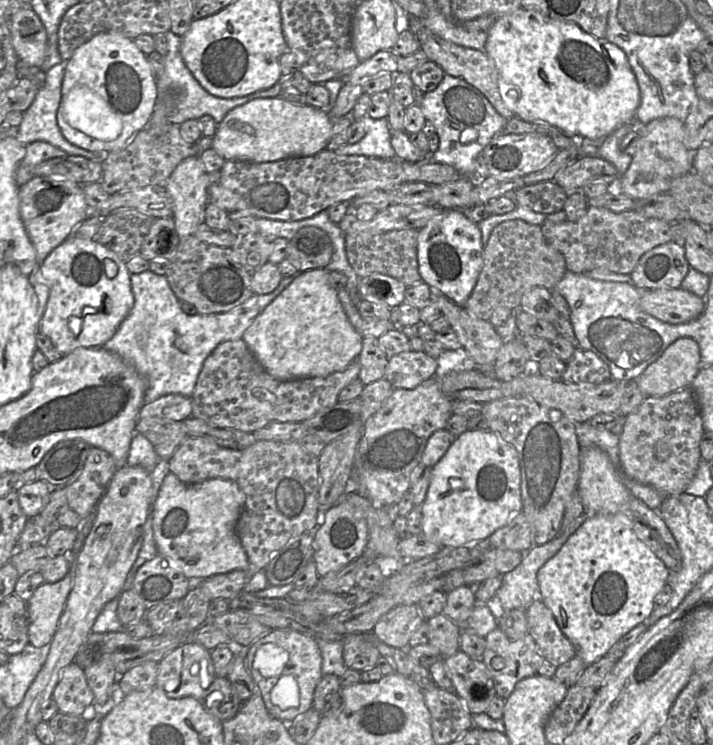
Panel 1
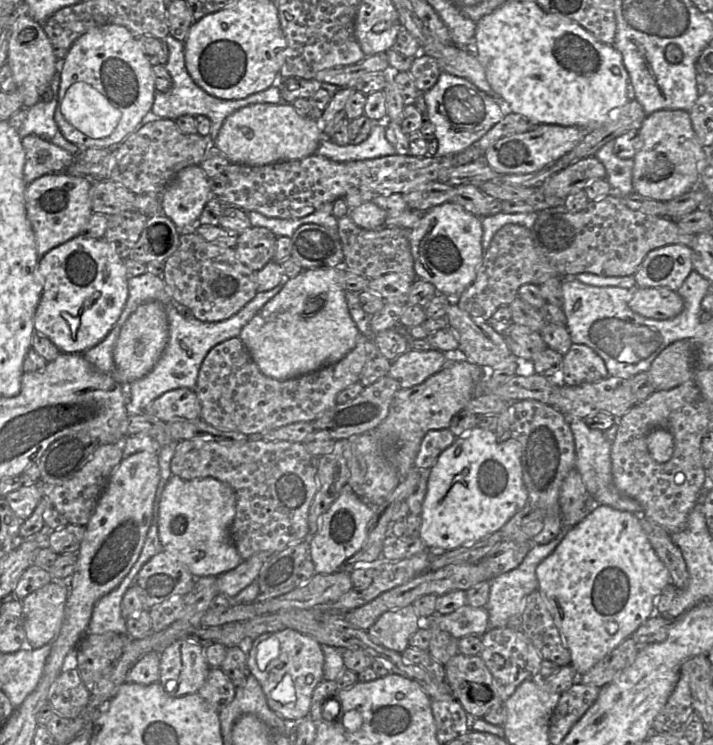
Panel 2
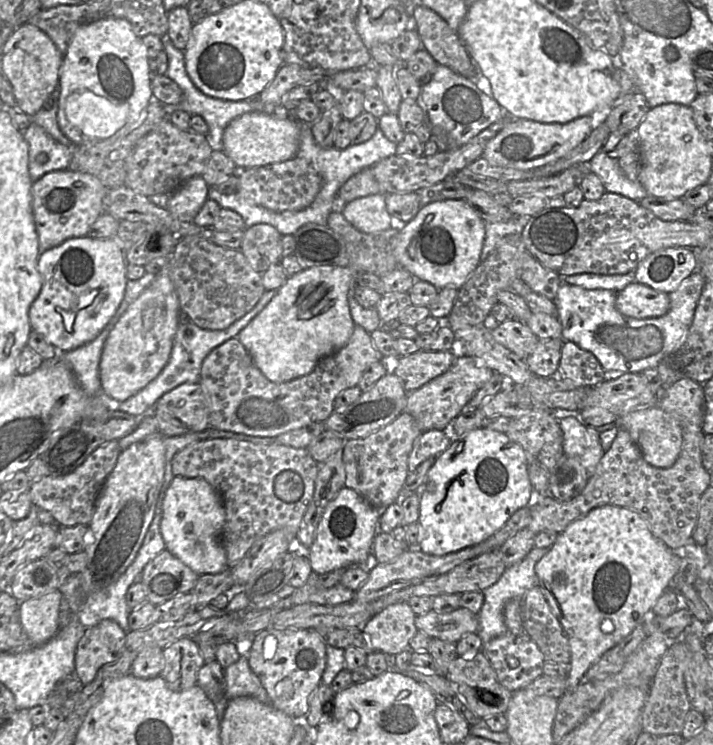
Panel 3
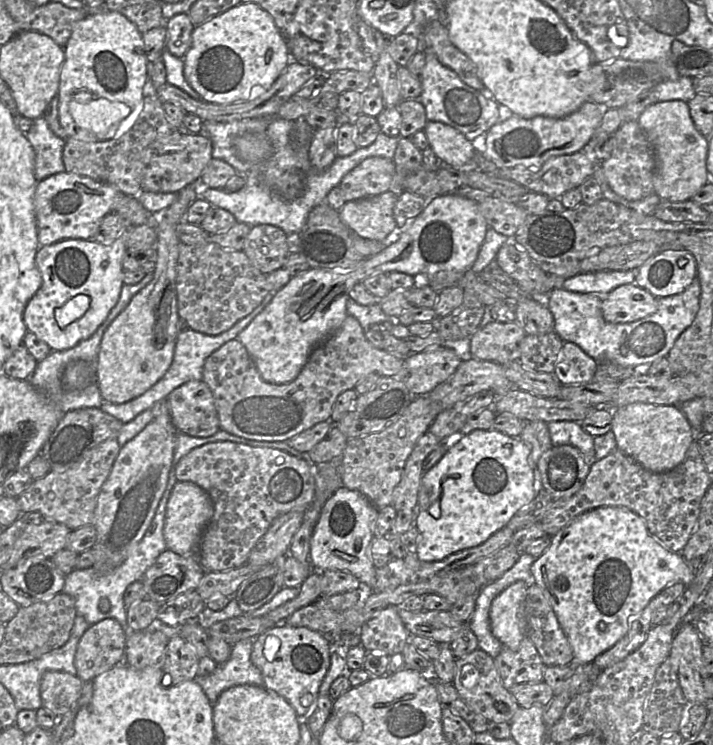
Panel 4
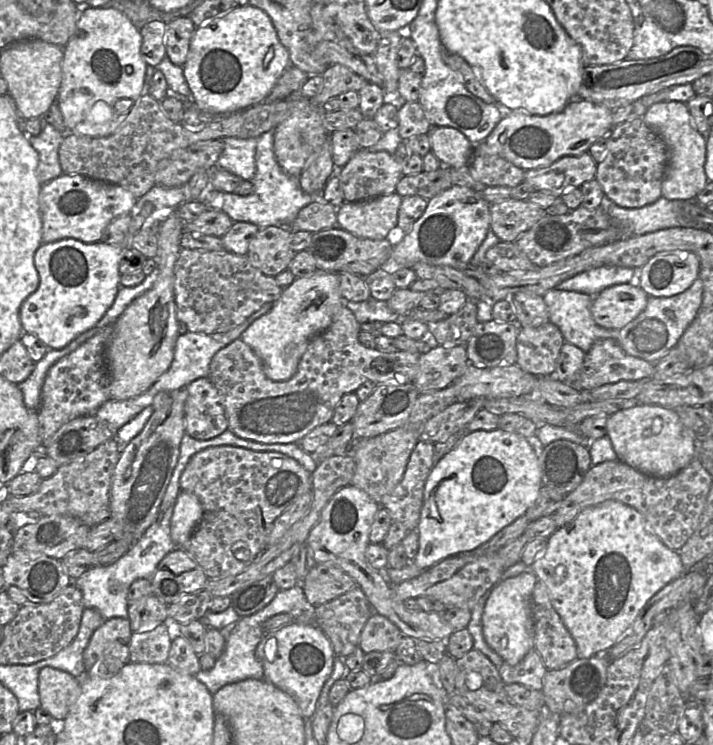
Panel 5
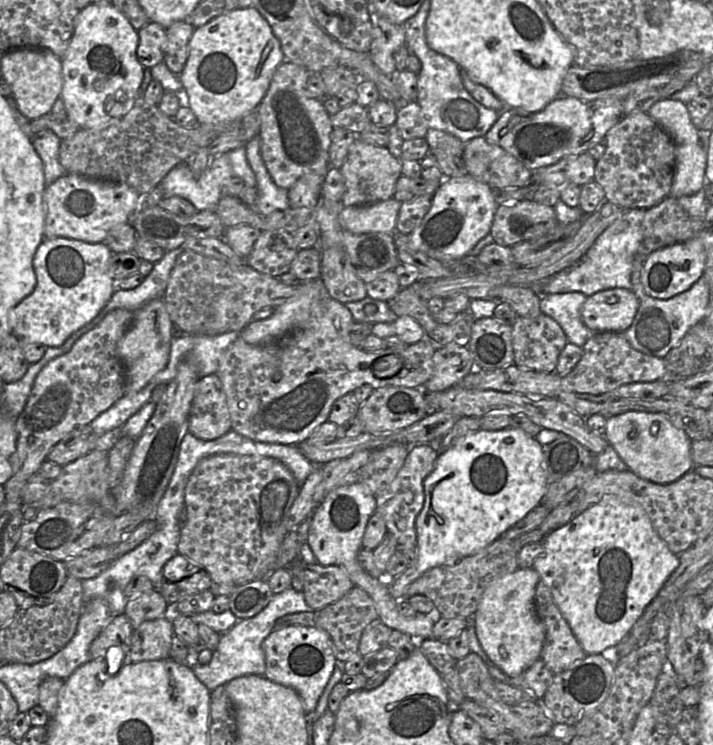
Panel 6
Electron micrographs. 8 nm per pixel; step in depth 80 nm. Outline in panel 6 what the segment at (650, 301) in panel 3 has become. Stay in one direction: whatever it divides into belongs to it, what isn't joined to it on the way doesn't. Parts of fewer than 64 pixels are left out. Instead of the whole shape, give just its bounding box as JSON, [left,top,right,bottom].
[581,288,639,333]

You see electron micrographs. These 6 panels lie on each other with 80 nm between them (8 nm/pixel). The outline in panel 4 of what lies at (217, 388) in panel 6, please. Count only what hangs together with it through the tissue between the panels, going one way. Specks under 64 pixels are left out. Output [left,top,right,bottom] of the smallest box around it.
[167,380,221,437]

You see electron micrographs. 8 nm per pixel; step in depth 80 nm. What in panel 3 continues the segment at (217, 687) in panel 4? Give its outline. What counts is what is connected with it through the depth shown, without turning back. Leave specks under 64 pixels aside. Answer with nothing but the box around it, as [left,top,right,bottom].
[213,655,270,721]

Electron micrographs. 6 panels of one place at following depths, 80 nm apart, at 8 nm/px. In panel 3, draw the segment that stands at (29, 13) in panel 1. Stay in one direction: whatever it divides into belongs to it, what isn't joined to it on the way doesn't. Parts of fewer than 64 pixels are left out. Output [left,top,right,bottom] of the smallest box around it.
[1,22,63,116]

